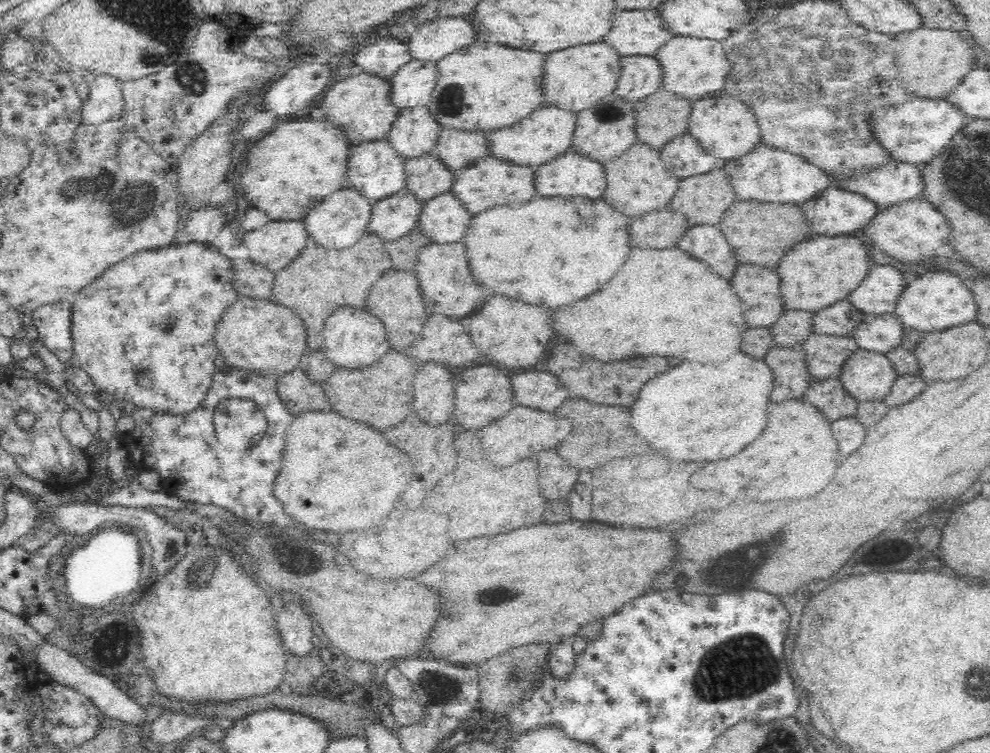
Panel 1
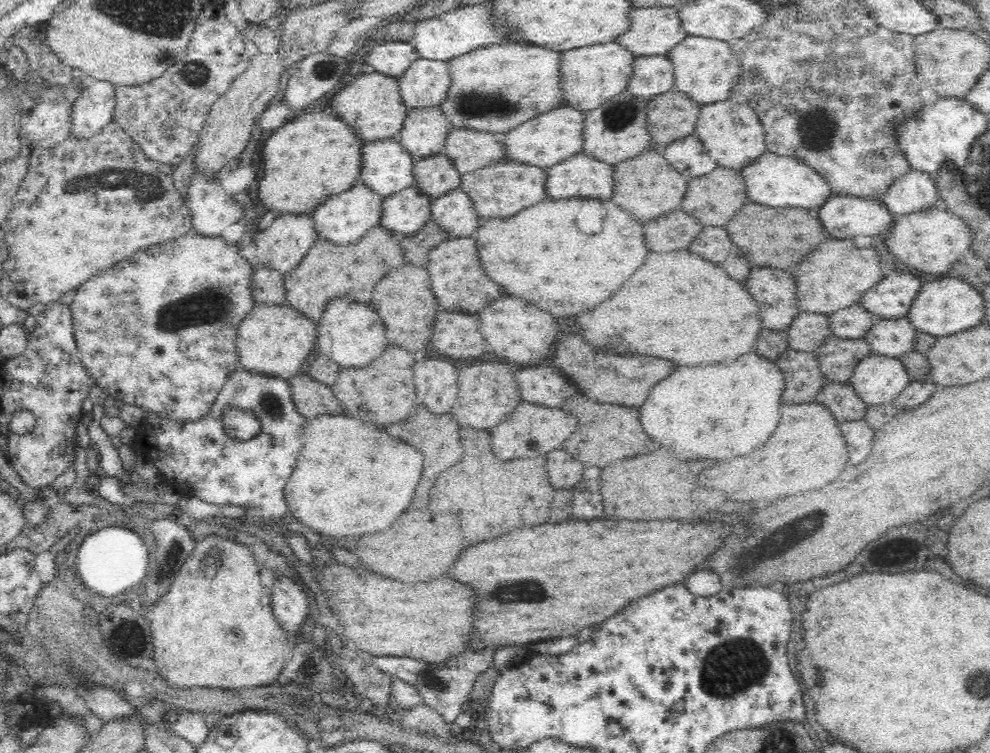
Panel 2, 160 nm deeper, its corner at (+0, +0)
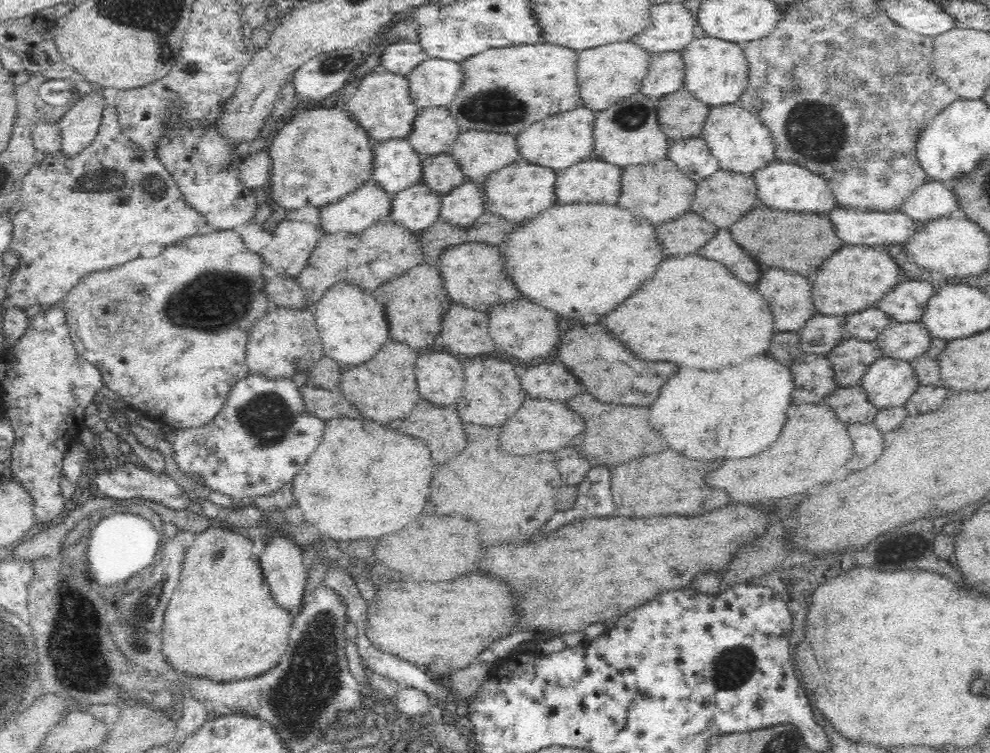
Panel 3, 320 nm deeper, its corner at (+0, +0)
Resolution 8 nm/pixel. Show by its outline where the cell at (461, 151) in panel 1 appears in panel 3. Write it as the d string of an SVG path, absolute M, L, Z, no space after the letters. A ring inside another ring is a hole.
M460 131L450 154L467 180L482 184L489 172L519 159L515 135L486 131Z

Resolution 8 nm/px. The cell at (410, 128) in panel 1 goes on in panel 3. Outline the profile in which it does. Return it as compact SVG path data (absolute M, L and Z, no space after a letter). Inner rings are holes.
M449 107L419 109L413 127L407 136L416 154L421 159L450 153L461 128L449 112Z

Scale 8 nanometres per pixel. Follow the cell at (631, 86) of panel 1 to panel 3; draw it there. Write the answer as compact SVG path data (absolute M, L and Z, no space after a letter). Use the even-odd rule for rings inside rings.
M680 52L651 53L639 93L659 100L682 88L684 73L685 66Z

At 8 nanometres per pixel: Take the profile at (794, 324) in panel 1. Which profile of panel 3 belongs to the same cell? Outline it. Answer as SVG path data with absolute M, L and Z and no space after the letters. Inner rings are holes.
M812 315L802 328L797 330L799 335L799 350L805 354L826 354L843 338L846 317Z

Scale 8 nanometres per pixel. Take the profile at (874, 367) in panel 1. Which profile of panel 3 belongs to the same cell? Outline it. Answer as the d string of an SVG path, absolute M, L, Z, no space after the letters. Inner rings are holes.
M882 355L866 369L859 380L867 399L877 408L904 406L920 386L913 366L907 360Z

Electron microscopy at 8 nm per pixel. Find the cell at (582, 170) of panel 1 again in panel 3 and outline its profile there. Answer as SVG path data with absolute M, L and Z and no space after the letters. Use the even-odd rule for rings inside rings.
M596 158L578 161L565 169L558 170L555 176L554 194L558 204L578 203L606 203L617 204L621 191L621 174L623 167L602 162Z

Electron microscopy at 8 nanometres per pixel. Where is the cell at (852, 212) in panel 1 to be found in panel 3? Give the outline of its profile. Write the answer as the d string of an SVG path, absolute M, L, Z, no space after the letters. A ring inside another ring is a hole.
M858 207L834 208L830 210L830 222L836 228L836 236L846 244L862 244L868 247L881 245L902 245L913 233L916 222L908 218L900 210L872 211Z

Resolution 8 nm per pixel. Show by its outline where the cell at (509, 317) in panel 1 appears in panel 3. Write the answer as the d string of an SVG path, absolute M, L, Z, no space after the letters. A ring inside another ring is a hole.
M520 298L520 300L504 302L496 306L492 312L488 312L488 334L496 342L496 348L502 350L504 354L522 362L532 362L552 352L552 348L558 342L560 330L554 312L548 312L542 306Z

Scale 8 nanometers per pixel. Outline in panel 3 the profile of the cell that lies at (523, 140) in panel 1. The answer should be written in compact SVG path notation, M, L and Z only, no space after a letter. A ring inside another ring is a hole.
M578 106L530 124L526 130L515 135L519 158L532 164L544 168L551 168L553 171L565 169L571 164L576 164L578 161L584 161L591 158L591 152L594 146L593 143L593 120L595 112L588 108Z

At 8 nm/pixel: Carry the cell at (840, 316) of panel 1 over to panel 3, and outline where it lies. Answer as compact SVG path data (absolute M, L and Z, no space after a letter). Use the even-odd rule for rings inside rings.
M874 306L860 309L844 317L846 317L845 336L867 341L875 341L886 325L892 324L887 314Z

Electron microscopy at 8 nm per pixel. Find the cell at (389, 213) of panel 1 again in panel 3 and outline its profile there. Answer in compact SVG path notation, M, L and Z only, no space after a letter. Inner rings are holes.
M424 183L405 188L391 195L388 220L414 232L423 232L439 220L442 195L431 191Z

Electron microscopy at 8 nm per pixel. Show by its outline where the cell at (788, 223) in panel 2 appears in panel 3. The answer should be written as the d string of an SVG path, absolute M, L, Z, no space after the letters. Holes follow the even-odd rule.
M752 207L740 220L729 226L732 238L760 264L760 268L786 268L798 274L808 274L818 268L820 262L840 248L840 240L830 228L828 216L818 216L810 212L780 212L774 208Z

